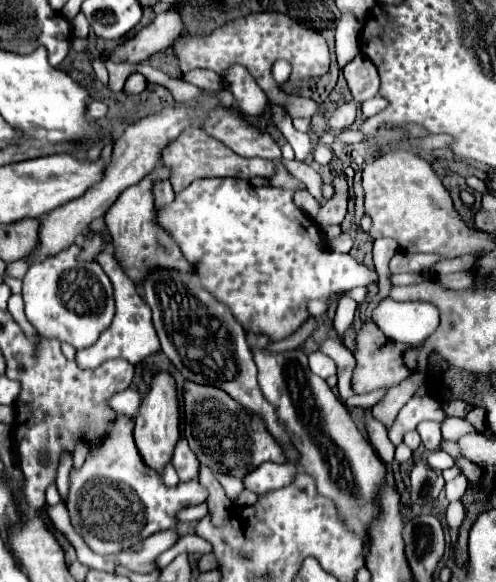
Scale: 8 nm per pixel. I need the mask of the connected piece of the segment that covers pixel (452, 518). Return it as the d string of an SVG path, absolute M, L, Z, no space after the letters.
M461 501L450 502L445 513L446 523L453 525L461 525L465 519L466 510Z

